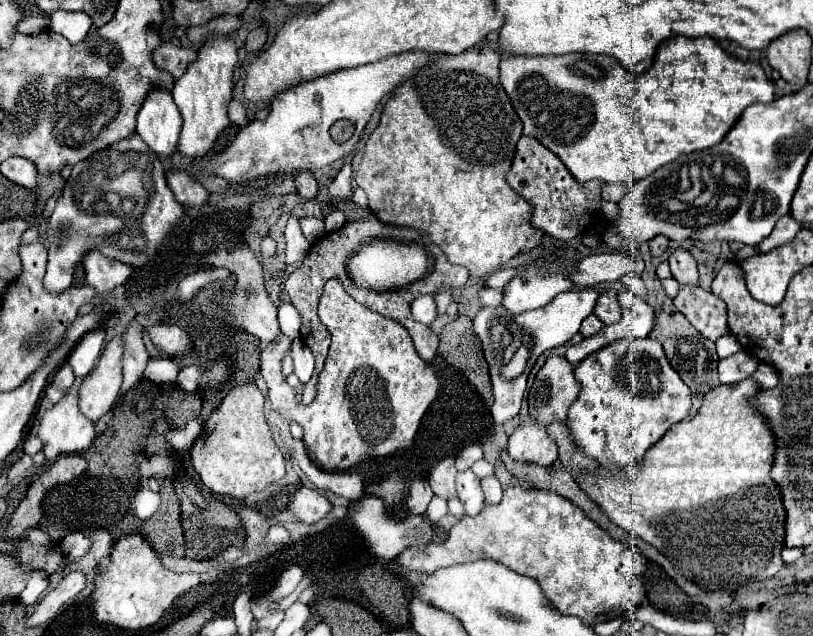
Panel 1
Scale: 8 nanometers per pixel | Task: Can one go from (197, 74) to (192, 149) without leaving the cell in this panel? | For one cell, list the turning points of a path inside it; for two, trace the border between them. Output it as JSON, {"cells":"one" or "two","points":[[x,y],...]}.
{"cells":"one","points":[[196,124]]}

